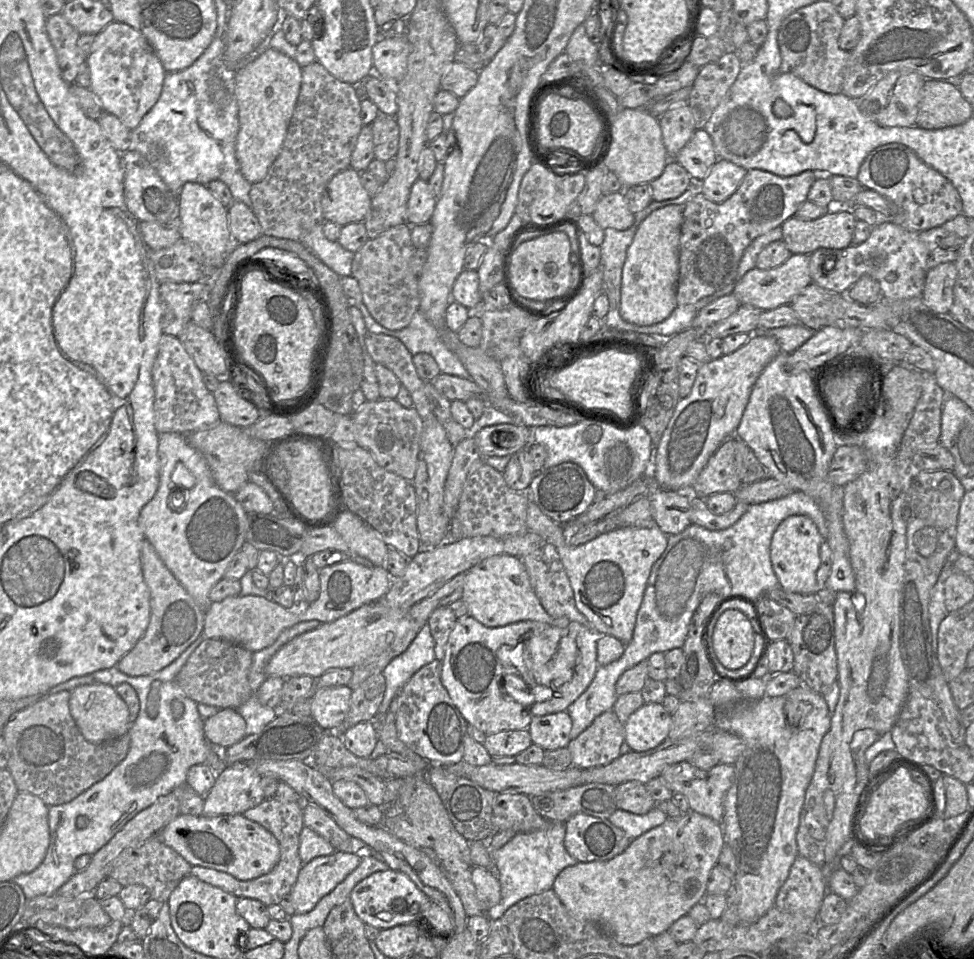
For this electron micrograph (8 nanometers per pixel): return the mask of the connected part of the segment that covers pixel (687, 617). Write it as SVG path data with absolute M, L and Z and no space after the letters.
M793 491L788 496L785 496L785 497L782 497L779 499L771 500L768 502L762 502L762 503L755 504L755 505L750 505L747 512L745 514L743 514L742 517L735 524L733 524L732 526L730 526L727 529L709 530L709 529L706 529L706 528L701 527L699 525L689 525L680 534L668 536L667 548L665 549L665 551L661 555L661 557L655 562L655 564L652 567L652 571L651 571L651 574L650 574L648 582L647 582L644 597L643 597L642 603L641 603L640 608L639 608L638 613L637 613L633 637L632 637L631 641L628 644L626 644L625 651L624 651L623 655L621 656L621 658L619 658L618 660L616 660L610 664L603 665L603 666L599 665L599 667L597 668L595 677L592 680L591 684L567 708L567 712L569 713L571 719L572 719L572 728L571 728L571 732L570 732L570 739L571 740L578 737L587 727L589 727L597 716L599 716L603 712L606 712L606 711L613 709L613 706L614 706L616 699L618 697L618 695L616 693L616 684L617 684L617 681L619 680L620 676L626 670L634 667L635 665L637 665L641 661L647 660L653 653L656 653L656 652L666 653L667 651L670 651L672 649L683 647L685 640L688 636L689 625L690 625L691 619L692 619L695 611L697 610L700 602L707 594L717 593L721 596L719 600L724 599L724 598L728 598L728 597L743 597L743 598L746 598L746 599L750 600L752 603L757 605L757 600L759 598L761 598L762 596L764 596L767 591L779 586L778 579L773 571L772 564L770 561L770 544L771 544L771 539L772 539L773 533L775 532L775 530L779 526L779 524L784 519L786 519L787 517L792 516L792 515L805 515L805 516L811 518L813 520L813 522L815 523L815 525L817 526L821 536L826 540L826 538L828 536L828 527L827 527L826 520L825 520L825 517L824 517L824 514L823 514L821 508L819 507L819 505L815 502L815 500L813 498L811 498L807 494L800 492L800 491Z

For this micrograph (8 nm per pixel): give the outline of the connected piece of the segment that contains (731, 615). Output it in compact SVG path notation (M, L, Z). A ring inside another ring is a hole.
M726 610L714 626L712 646L722 666L729 670L742 668L754 649L754 631L750 621L739 610Z

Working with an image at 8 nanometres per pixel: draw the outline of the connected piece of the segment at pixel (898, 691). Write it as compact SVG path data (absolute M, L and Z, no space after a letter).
M894 365L891 369L885 369L885 376L884 376L884 380L883 380L883 387L882 387L882 402L881 402L881 405L879 407L879 409L877 410L877 413L869 427L869 429L863 433L863 434L860 434L860 435L856 435L854 436L853 438L850 438L850 439L844 439L842 440L841 442L844 444L844 445L857 445L861 448L863 448L865 450L865 452L867 453L867 456L869 458L869 468L868 470L866 470L863 474L861 474L857 479L851 481L851 482L848 482L843 488L844 488L844 496L843 496L843 513L842 513L842 521L843 521L843 530L844 530L844 533L848 539L848 542L849 542L849 559L850 559L850 563L851 563L851 566L852 566L852 569L853 569L853 572L854 572L854 576L855 576L855 590L851 593L849 592L844 592L844 591L841 591L841 592L835 592L835 601L832 605L833 607L833 614L834 614L834 636L835 636L835 650L836 650L836 656L837 656L837 667L838 667L838 678L837 678L837 681L839 683L839 687L840 687L840 691L839 691L839 699L838 699L838 702L837 702L837 705L835 707L835 710L834 712L831 714L831 723L830 723L830 728L829 730L827 731L827 733L824 735L822 741L821 741L821 744L820 744L820 748L819 748L819 751L818 751L818 756L817 756L817 759L816 759L816 762L815 762L815 769L814 769L814 772L813 772L813 776L812 776L812 779L807 787L807 790L806 790L806 793L805 793L805 801L804 801L804 804L803 804L803 807L802 807L802 810L801 810L801 813L800 813L800 821L799 821L799 827L798 827L798 830L797 830L797 833L796 833L796 842L797 842L797 847L798 847L798 854L807 858L808 860L810 860L812 863L816 864L817 866L821 867L822 869L825 870L826 872L826 879L827 879L827 874L832 871L834 868L838 867L838 853L839 853L839 850L842 848L842 846L845 844L845 842L849 839L852 840L852 836L851 836L851 831L852 831L852 820L853 820L853 814L854 814L854 811L858 805L858 802L859 802L859 799L860 799L860 796L864 790L864 787L865 787L865 783L866 783L866 780L867 780L867 777L869 775L869 764L867 764L866 760L865 760L865 751L867 750L867 748L869 746L871 746L875 741L877 741L883 734L885 734L886 732L888 731L891 731L892 727L894 726L895 722L897 721L899 715L900 715L900 712L906 702L906 699L907 699L907 696L908 696L908 693L909 693L909 682L908 682L908 677L907 677L907 673L906 673L906 670L905 670L905 667L904 667L904 664L903 664L903 661L902 661L902 658L901 658L901 654L900 654L900 650L899 650L899 627L900 627L900 616L899 616L899 610L900 610L900 593L901 593L901 588L902 588L902 582L903 582L903 577L904 577L904 564L905 564L905 561L906 561L906 549L907 549L907 542L906 542L906 522L905 520L903 519L903 517L901 516L901 508L903 506L903 493L901 492L901 484L900 484L900 479L898 477L898 474L896 472L896 456L897 456L897 453L898 453L898 449L899 449L899 446L900 446L900 443L901 443L901 440L902 440L902 437L904 435L904 432L912 418L912 415L913 415L913 412L914 412L914 409L915 409L915 406L917 404L917 401L918 399L920 398L921 396L921 371L924 371L924 370L907 370L905 369L904 367L901 367L899 365Z

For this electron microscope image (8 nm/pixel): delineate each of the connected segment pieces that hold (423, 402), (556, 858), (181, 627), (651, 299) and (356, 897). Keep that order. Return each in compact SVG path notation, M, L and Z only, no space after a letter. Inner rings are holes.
M370 331L365 335L365 344L371 358L391 370L409 391L422 420L436 418L425 393L425 382L417 374L413 355L405 345L393 336Z
M550 822L545 829L515 834L505 845L493 853L493 870L501 885L501 901L496 914L502 914L524 898L552 889L558 874L566 867L573 866L578 862L565 849L564 837L565 823Z
M145 538L141 547L141 567L150 592L150 620L143 637L116 665L128 676L153 674L171 664L202 633L206 613L179 583Z
M668 205L653 211L638 227L627 249L622 270L620 314L637 326L651 326L666 320L678 306L680 234L685 205Z
M393 869L374 872L361 880L352 889L349 899L358 917L366 925L380 930L413 923L430 901L405 873Z

